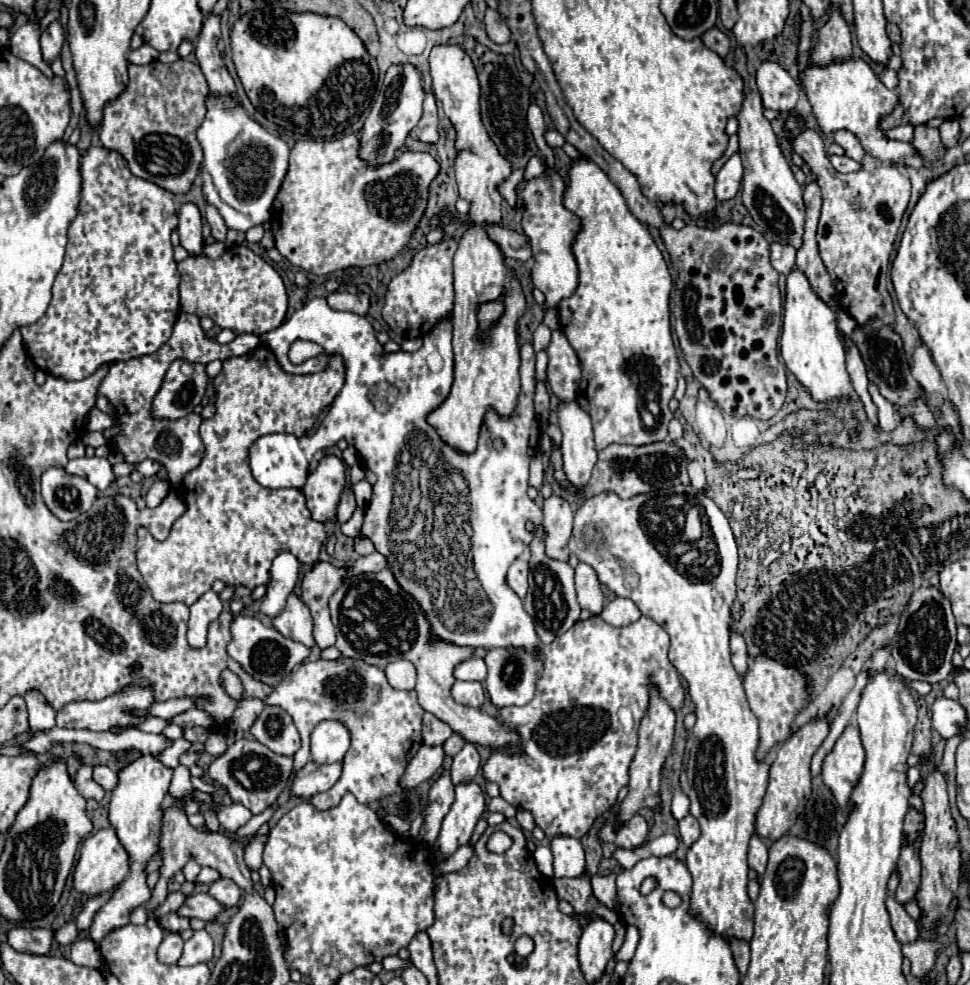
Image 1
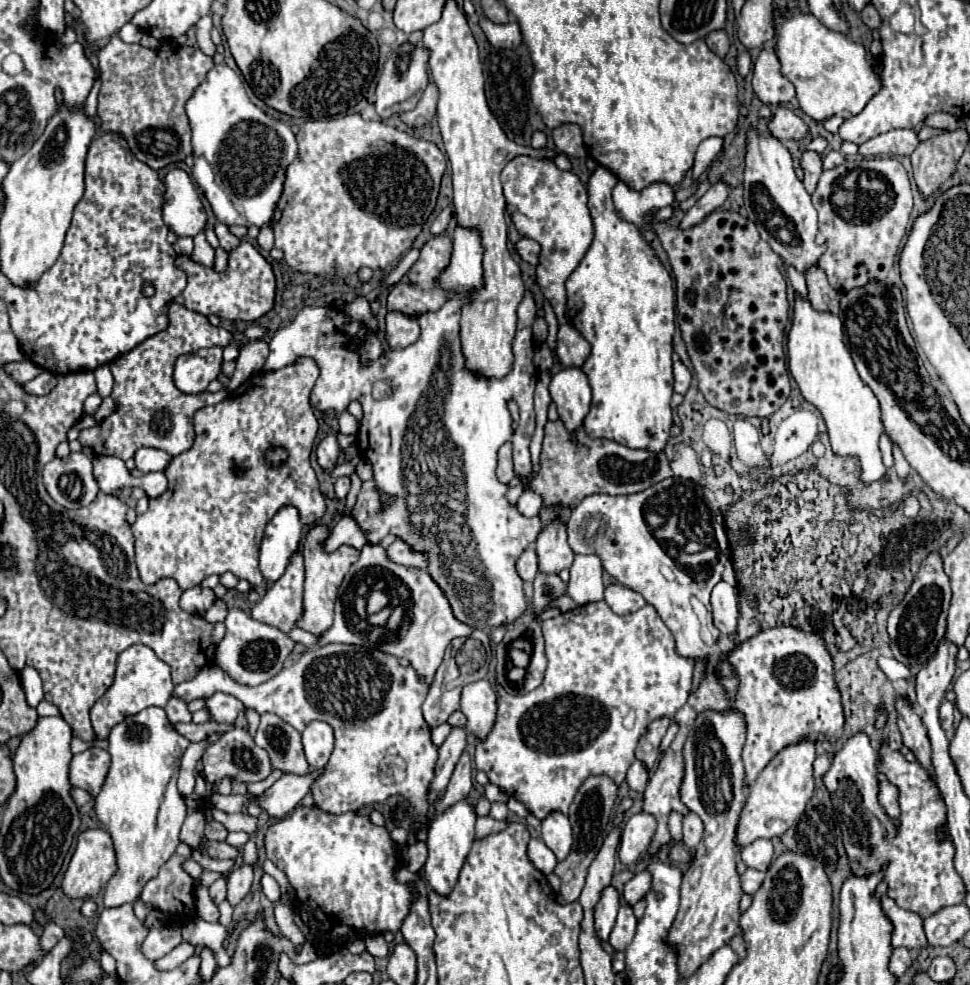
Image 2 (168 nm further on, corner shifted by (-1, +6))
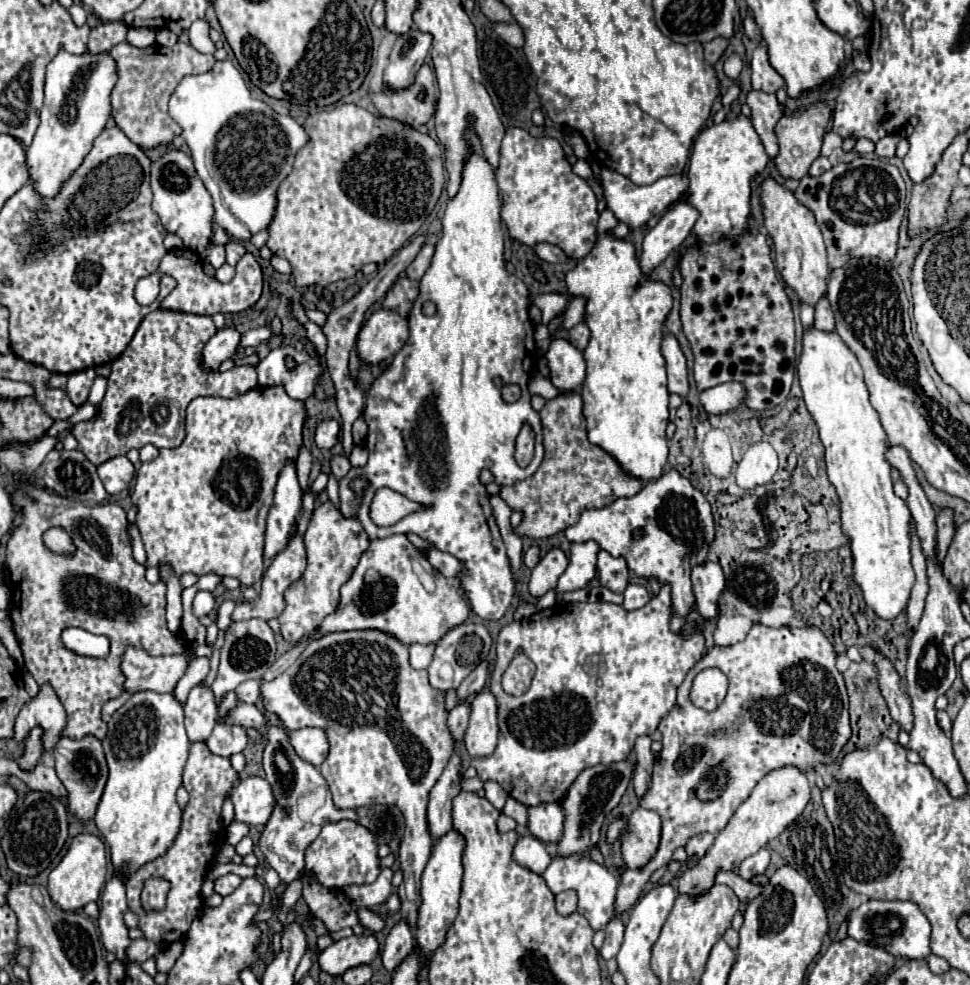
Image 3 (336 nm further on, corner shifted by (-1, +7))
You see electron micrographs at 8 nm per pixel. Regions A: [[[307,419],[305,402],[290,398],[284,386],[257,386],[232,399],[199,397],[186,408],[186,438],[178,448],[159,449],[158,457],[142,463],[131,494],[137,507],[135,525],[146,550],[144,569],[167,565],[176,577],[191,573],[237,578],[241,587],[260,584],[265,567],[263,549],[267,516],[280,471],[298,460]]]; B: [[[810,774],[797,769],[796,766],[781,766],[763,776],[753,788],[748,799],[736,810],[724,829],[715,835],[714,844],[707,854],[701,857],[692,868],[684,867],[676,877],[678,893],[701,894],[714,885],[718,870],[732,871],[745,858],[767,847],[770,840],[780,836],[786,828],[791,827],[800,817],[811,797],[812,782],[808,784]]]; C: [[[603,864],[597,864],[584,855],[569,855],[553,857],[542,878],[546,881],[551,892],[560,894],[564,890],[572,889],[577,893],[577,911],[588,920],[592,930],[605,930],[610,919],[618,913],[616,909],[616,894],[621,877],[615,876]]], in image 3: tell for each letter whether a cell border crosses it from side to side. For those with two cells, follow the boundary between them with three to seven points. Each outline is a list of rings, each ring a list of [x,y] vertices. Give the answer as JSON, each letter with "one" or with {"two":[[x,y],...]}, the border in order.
{"A":"one","B":"one","C":"one"}

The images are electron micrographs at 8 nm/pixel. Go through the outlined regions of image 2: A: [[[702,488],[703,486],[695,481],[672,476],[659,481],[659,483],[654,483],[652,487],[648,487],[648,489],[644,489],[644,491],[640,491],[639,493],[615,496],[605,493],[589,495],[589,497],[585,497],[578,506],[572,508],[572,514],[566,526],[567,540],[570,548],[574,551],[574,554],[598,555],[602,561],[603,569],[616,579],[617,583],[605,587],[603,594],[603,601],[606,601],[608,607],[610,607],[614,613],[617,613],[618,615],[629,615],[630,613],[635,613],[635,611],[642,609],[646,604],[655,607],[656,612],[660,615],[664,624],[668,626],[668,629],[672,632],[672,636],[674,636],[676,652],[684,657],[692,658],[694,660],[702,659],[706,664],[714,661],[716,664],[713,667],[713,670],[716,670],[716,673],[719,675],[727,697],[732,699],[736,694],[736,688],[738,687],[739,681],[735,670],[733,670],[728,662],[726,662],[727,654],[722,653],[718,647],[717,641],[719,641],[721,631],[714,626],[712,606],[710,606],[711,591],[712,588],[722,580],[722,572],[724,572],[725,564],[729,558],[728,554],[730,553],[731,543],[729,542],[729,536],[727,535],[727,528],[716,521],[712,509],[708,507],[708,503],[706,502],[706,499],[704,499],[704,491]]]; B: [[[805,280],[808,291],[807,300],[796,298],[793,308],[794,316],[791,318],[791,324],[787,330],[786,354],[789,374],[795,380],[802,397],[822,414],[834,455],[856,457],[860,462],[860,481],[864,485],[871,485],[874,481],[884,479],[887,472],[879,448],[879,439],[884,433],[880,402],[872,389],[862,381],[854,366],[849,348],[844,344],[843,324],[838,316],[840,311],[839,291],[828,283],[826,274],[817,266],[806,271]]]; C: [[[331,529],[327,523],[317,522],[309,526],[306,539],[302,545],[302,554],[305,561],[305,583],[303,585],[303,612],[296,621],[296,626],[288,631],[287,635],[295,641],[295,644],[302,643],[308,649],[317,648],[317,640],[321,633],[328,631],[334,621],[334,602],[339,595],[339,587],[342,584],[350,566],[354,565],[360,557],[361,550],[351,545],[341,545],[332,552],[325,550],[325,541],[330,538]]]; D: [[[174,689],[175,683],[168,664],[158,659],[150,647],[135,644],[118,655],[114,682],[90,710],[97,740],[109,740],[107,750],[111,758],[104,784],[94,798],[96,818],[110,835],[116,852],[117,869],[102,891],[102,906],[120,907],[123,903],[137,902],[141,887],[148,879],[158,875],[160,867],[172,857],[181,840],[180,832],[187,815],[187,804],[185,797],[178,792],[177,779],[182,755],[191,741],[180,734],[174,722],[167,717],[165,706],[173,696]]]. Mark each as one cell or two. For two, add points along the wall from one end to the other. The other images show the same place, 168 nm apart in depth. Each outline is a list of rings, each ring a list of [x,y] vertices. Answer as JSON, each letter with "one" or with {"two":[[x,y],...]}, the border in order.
{"A":{"two":[[617,582],[635,590],[647,603]]},"B":{"two":[[808,299],[811,306],[816,310],[831,312],[837,316]]},"C":{"two":[[294,626],[303,628],[318,636]]},"D":{"two":[[164,708],[150,705],[134,714],[129,714],[108,732],[107,738]]}}

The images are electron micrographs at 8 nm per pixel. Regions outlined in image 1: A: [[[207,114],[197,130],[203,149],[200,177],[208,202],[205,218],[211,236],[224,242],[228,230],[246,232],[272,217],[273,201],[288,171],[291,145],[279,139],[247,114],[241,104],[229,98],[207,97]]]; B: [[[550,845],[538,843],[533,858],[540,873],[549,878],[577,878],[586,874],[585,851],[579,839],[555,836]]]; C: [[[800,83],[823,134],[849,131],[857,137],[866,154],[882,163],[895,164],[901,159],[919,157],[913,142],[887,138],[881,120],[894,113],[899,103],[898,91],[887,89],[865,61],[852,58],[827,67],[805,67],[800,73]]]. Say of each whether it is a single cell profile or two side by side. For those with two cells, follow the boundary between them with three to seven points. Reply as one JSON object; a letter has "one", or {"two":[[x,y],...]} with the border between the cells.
{"A":{"two":[[208,204],[211,204],[218,211],[224,221],[224,225],[228,229]]},"B":{"two":[[549,845],[552,852],[553,877]]},"C":"one"}

